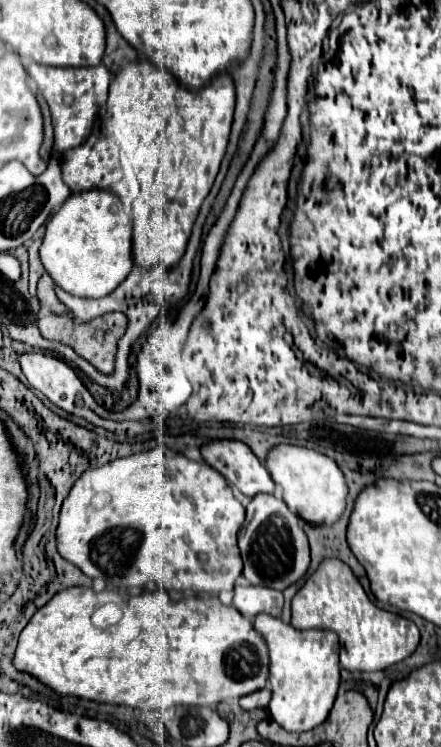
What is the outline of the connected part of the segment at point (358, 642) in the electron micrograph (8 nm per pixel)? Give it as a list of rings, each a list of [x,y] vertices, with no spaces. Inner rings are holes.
[[[327,559],[305,581],[291,603],[295,629],[329,629],[339,635],[341,667],[347,671],[385,671],[407,659],[419,645],[419,629],[401,615],[375,607],[351,569],[339,559]]]

